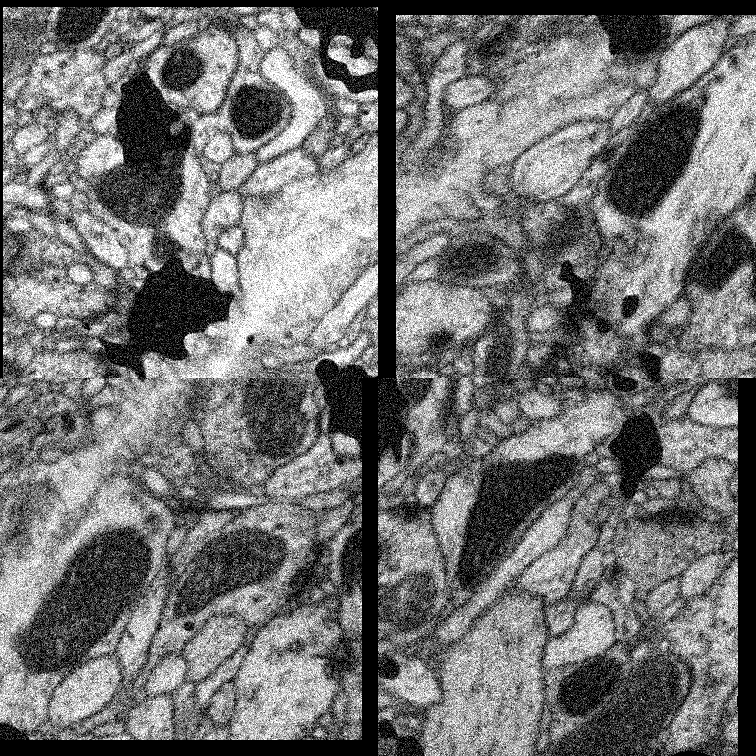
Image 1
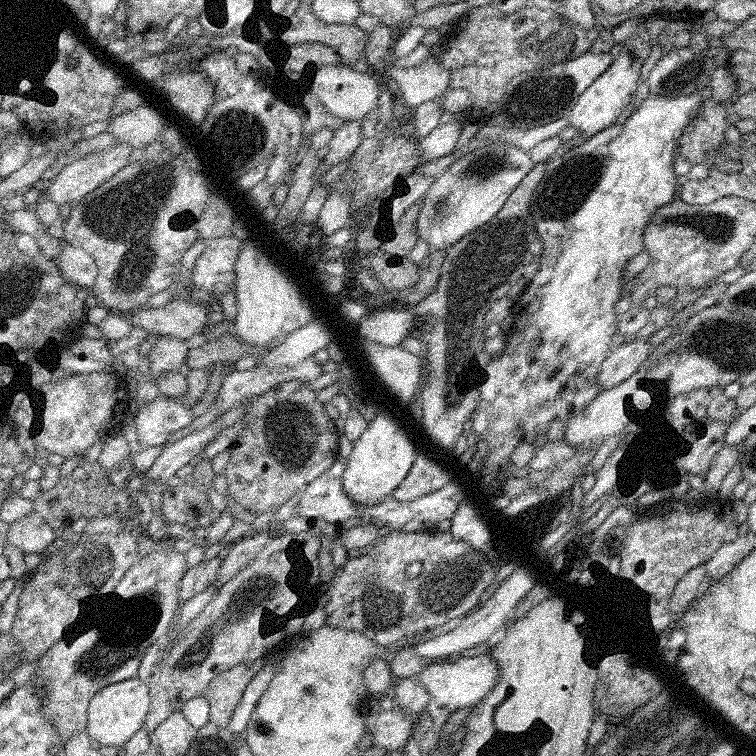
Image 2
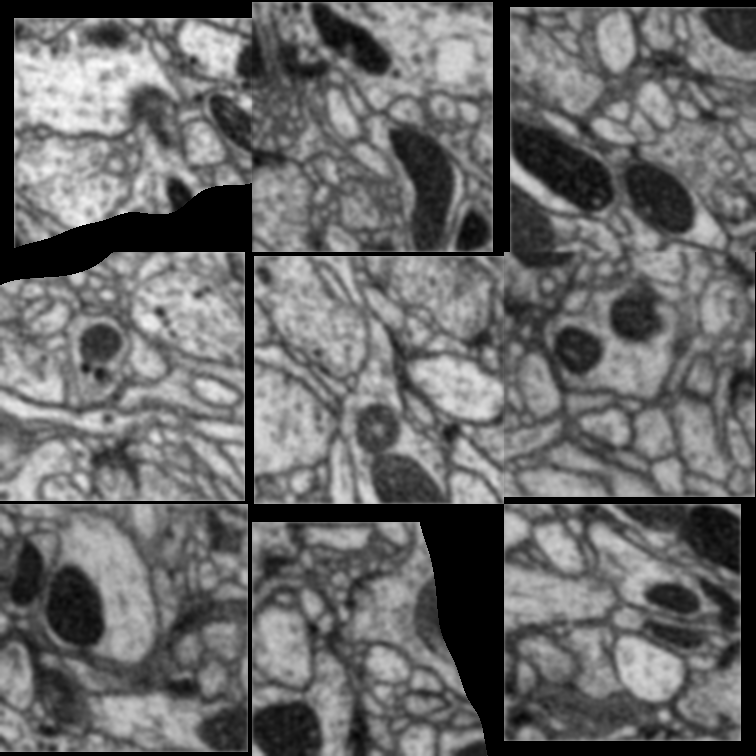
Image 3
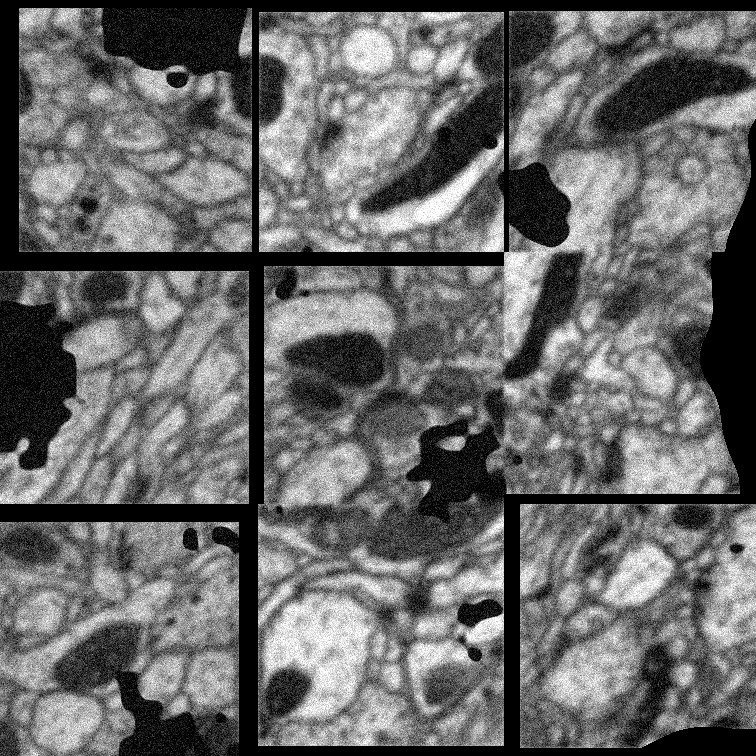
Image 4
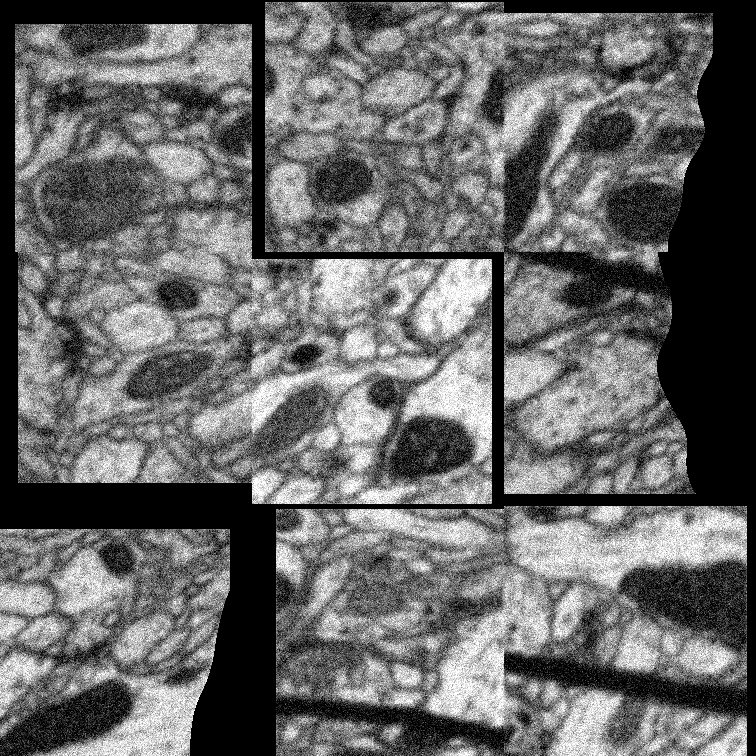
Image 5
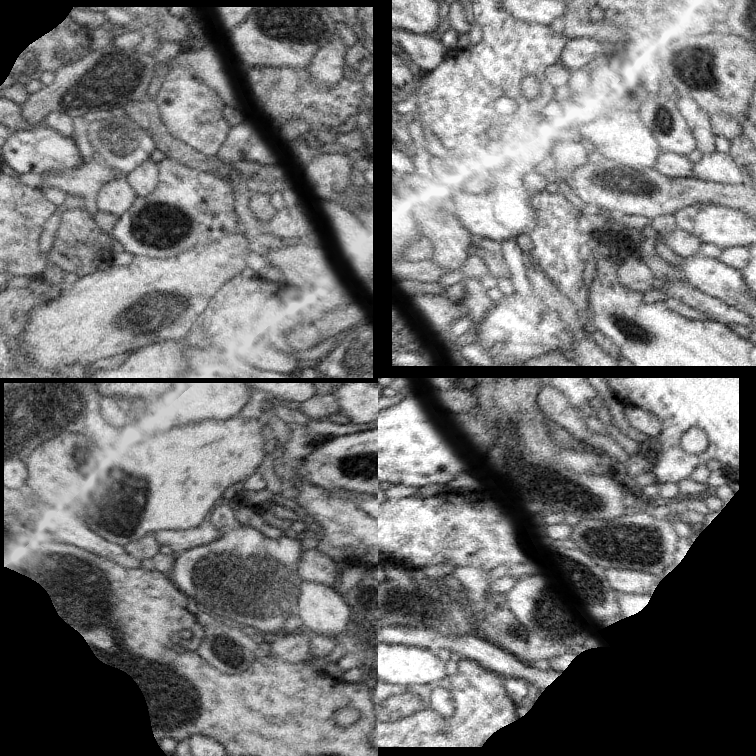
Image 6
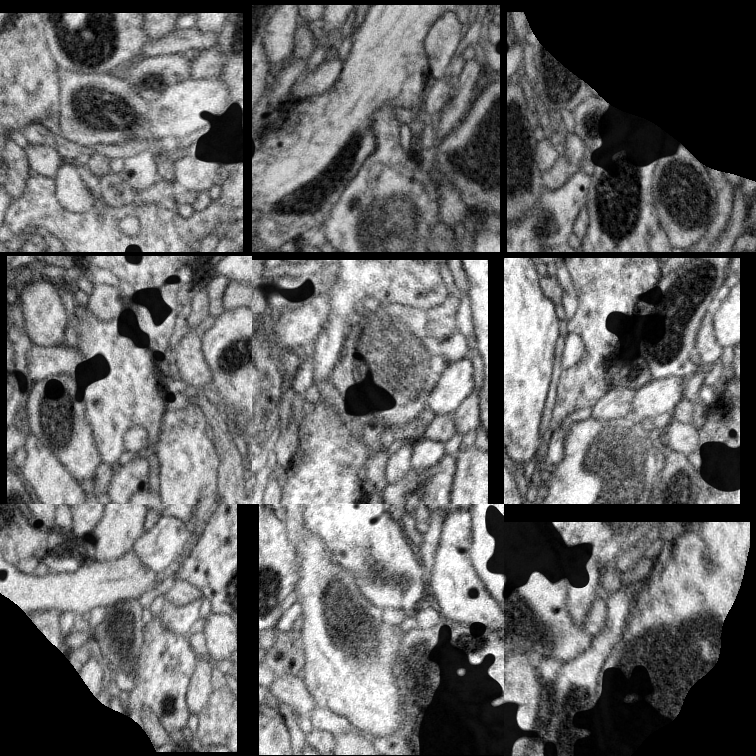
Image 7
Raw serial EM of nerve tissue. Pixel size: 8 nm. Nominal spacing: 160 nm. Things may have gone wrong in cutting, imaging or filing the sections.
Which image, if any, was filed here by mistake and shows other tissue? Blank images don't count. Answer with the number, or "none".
none

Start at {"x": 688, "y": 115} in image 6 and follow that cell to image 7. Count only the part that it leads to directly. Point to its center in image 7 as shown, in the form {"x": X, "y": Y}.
{"x": 183, "y": 40}

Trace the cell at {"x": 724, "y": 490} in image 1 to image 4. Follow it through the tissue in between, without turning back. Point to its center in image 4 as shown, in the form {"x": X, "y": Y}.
{"x": 653, "y": 375}

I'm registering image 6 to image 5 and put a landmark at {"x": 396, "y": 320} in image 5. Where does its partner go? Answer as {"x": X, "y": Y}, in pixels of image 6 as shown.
{"x": 140, "y": 393}

